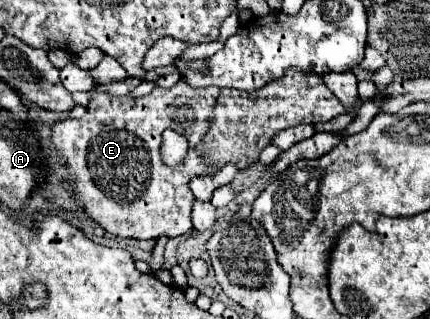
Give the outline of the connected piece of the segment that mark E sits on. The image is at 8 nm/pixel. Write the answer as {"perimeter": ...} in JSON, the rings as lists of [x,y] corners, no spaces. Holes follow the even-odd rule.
{"perimeter":[[[181,79],[175,87],[155,87],[141,99],[131,99],[129,95],[115,97],[101,91],[91,93],[93,99],[83,119],[65,119],[53,125],[53,145],[65,157],[69,173],[75,175],[75,197],[85,205],[87,215],[93,217],[105,231],[129,239],[159,239],[161,235],[177,237],[191,231],[191,207],[195,197],[189,189],[189,181],[195,175],[217,173],[217,169],[209,169],[209,161],[197,157],[195,147],[209,129],[207,115],[215,107],[219,87],[195,89]],[[167,127],[185,135],[189,143],[189,153],[179,167],[167,167],[161,159],[161,137]]]}

